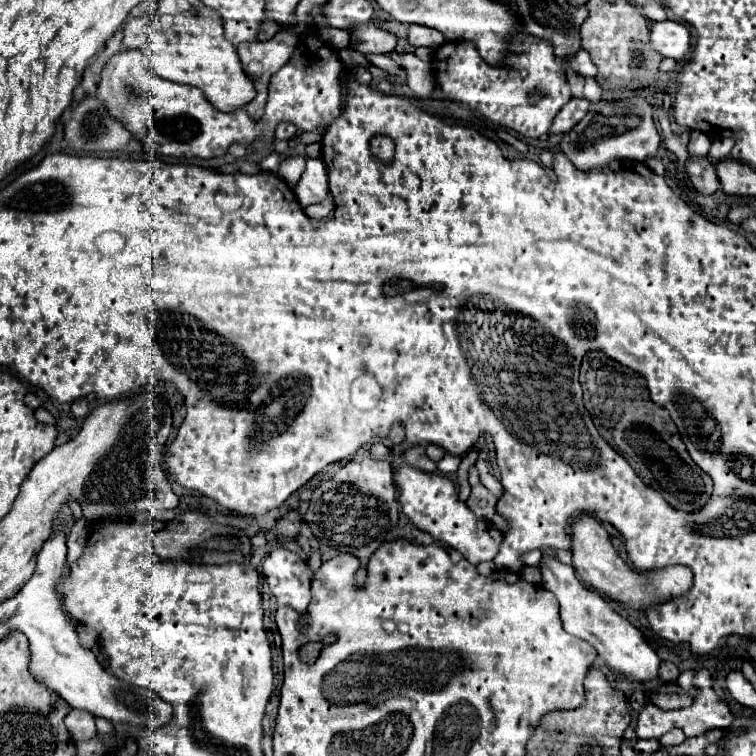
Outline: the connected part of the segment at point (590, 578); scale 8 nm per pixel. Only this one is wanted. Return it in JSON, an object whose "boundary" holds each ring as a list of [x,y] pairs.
{"boundary":[[[580,516],[572,524],[572,566],[588,586],[616,600],[618,604],[630,606],[638,612],[646,612],[648,608],[686,594],[692,588],[694,578],[688,566],[666,566],[658,570],[638,572],[634,566],[630,566],[618,556],[604,526],[592,516]]]}

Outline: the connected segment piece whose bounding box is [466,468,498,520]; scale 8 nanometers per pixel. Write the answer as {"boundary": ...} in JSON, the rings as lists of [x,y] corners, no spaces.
{"boundary":[[[470,468],[470,486],[472,486],[472,492],[470,492],[468,500],[466,500],[468,508],[470,508],[478,518],[492,520],[492,516],[494,516],[494,512],[496,512],[496,502],[498,502],[498,500],[482,486],[476,468]]]}

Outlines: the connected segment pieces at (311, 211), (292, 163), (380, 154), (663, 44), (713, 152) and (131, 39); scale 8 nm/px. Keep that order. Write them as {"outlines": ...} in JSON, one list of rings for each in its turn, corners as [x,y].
{"outlines":[[[[329,195],[324,202],[320,202],[320,204],[310,204],[308,208],[304,208],[304,212],[306,212],[306,216],[310,216],[310,218],[316,218],[316,220],[320,220],[320,218],[326,218],[330,212],[334,210],[334,201],[333,198]]],[[[292,156],[292,158],[286,158],[282,164],[280,164],[280,170],[278,170],[278,176],[282,176],[290,188],[294,188],[304,172],[304,166],[306,166],[306,158],[304,156]]],[[[378,135],[371,140],[371,151],[378,160],[388,163],[394,156],[394,142],[388,136]]],[[[666,20],[666,22],[656,22],[650,28],[650,40],[652,40],[652,48],[656,48],[664,58],[674,58],[678,62],[682,62],[692,44],[692,36],[690,30],[676,20]]],[[[732,138],[714,140],[714,144],[712,144],[712,148],[710,148],[708,156],[710,156],[710,158],[714,158],[714,160],[724,160],[724,158],[730,154],[732,146],[734,146],[734,140],[732,140]]],[[[134,18],[124,26],[124,46],[132,50],[146,48],[146,34],[144,34],[144,18]]]]}

